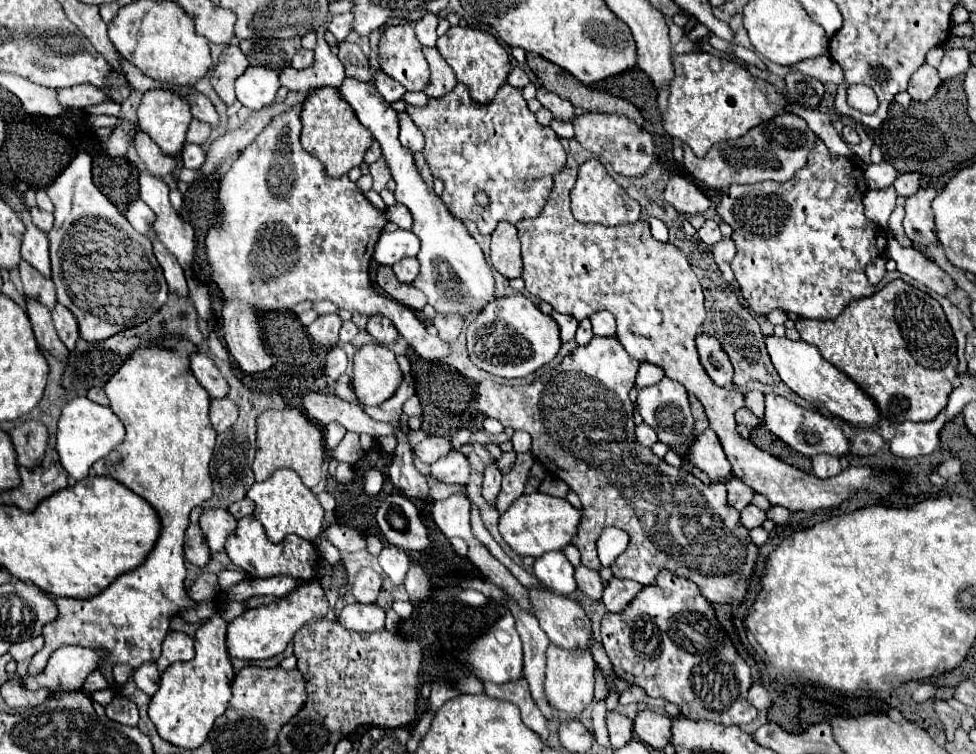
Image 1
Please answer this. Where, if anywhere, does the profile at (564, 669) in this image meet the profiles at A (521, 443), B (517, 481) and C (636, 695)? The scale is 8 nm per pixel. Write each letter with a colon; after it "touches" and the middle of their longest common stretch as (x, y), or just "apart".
A: apart
B: apart
C: apart

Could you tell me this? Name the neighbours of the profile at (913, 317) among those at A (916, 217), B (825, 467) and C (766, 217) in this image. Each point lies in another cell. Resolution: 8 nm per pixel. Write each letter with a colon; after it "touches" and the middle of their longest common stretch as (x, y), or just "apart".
A: apart
B: apart
C: touches (842, 309)

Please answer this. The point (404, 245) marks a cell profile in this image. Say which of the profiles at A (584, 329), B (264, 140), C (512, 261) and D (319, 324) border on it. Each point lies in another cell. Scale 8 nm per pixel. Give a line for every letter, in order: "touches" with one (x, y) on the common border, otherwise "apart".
A: apart
B: touches (375, 244)
C: apart
D: apart

